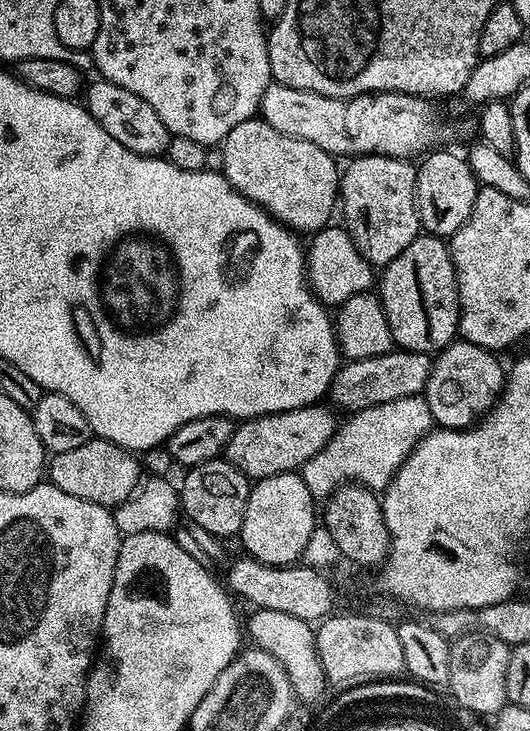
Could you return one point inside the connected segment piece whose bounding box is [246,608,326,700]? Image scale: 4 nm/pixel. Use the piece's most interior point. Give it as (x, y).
(287, 638)

